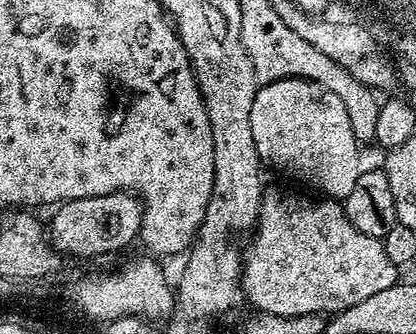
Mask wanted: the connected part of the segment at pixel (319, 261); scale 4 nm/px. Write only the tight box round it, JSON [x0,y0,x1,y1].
[242,191,398,316]

